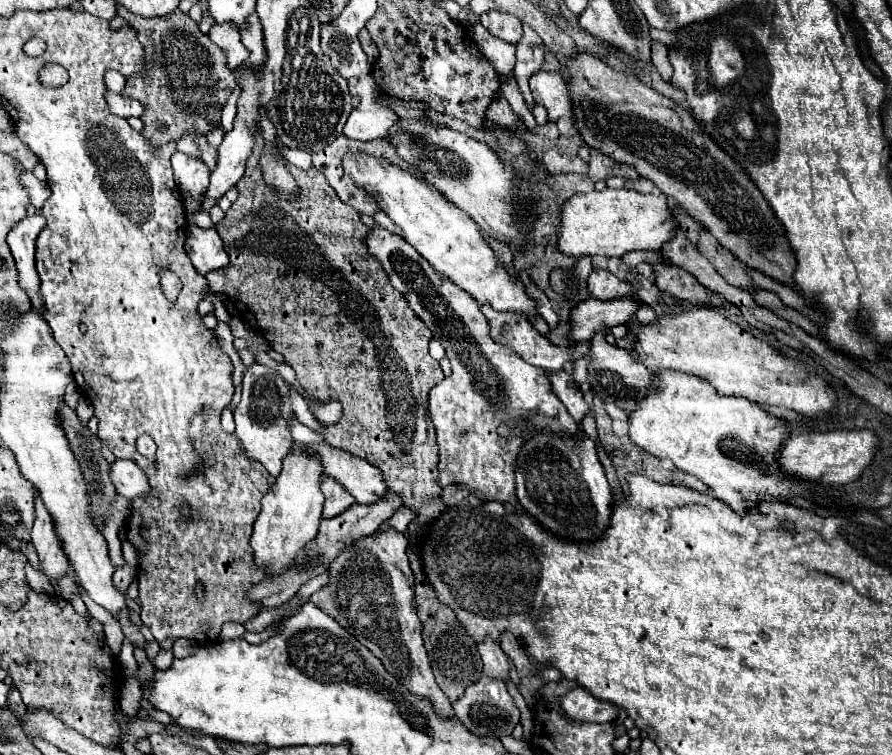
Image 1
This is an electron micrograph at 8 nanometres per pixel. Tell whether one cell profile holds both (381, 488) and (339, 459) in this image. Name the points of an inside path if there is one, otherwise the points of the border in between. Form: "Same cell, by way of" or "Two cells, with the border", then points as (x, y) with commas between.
Same cell, by way of (362, 469)

